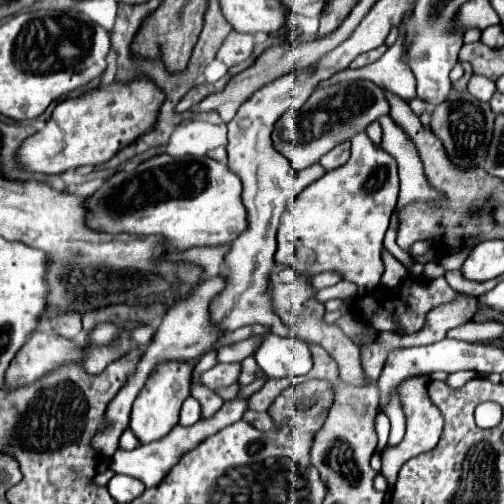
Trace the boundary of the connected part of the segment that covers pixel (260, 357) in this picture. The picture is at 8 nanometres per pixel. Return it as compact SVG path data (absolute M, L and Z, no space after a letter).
M269 333L255 353L257 365L267 377L297 377L309 373L313 361L307 341L297 341L289 337L279 337Z

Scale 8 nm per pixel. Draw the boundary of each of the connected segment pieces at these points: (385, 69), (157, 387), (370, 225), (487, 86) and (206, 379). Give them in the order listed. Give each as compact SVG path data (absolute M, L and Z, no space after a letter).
M409 13L403 17L403 21L399 23L399 37L397 41L387 49L387 53L375 61L373 65L365 67L365 69L345 69L333 75L327 81L320 83L316 89L326 88L329 85L340 83L341 81L351 81L351 79L369 79L375 85L385 87L387 91L399 95L401 99L409 101L415 97L415 77L409 69L409 65L405 65L401 61L403 57L403 43L405 43L405 35L407 35L407 21L409 21Z
M167 361L167 365L159 365L159 369L147 377L147 385L139 391L139 397L133 403L129 421L129 427L141 443L151 443L165 437L179 423L181 405L191 395L191 373L193 365L189 361Z
M361 132L351 139L351 159L327 171L321 179L305 187L293 201L293 205L283 213L281 225L277 231L277 255L275 261L281 267L293 267L297 273L317 275L323 271L337 271L343 279L353 281L359 287L359 295L367 295L379 287L381 275L385 271L381 249L383 237L389 227L389 219L397 205L399 197L399 177L397 161L377 147L366 132Z
M471 77L469 83L467 83L467 89L473 97L481 99L483 102L488 102L491 99L491 95L495 93L495 83L487 81L487 77Z
M219 363L213 369L205 371L201 375L201 381L209 387L209 389L219 389L219 387L229 387L233 383L237 383L241 373L241 363Z

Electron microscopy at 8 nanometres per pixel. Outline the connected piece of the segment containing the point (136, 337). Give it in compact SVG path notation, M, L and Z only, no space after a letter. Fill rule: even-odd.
M145 325L136 328L131 333L131 339L135 341L138 345L145 345L150 343L156 329L151 325Z

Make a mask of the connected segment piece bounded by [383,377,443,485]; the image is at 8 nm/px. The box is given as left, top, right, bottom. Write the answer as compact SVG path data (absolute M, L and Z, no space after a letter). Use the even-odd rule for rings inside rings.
M413 377L399 385L399 403L405 413L407 433L405 433L403 441L391 449L391 453L383 455L383 475L389 479L389 485L395 485L395 477L405 461L409 461L411 457L417 457L419 453L431 451L439 443L441 431L443 431L443 417L441 417L441 411L437 409L437 405L429 399L429 393L427 393L429 381L431 381L429 377Z

